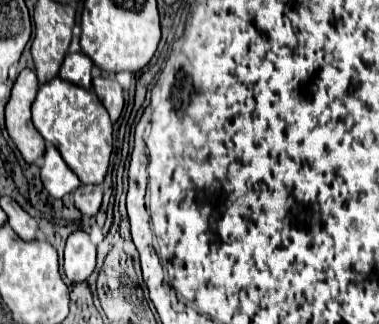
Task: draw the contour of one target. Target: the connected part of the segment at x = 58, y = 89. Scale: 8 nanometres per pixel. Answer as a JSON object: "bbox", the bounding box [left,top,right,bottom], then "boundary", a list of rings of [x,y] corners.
{"bbox":[33,76,113,184],"boundary":[[[59,76],[41,84],[33,102],[33,126],[41,136],[51,142],[67,162],[67,166],[79,176],[83,184],[101,184],[111,156],[111,132],[113,124],[103,108],[101,100],[77,84],[65,82]]]}

